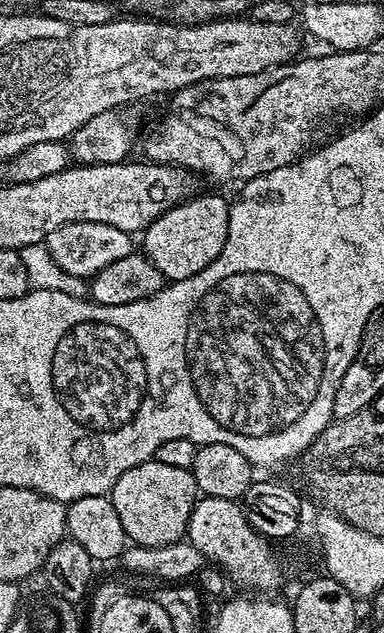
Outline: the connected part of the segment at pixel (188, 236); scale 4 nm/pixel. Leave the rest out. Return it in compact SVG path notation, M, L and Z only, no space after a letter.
M198 193L192 199L170 207L143 232L143 253L166 280L186 279L211 265L227 241L231 203L221 195Z

